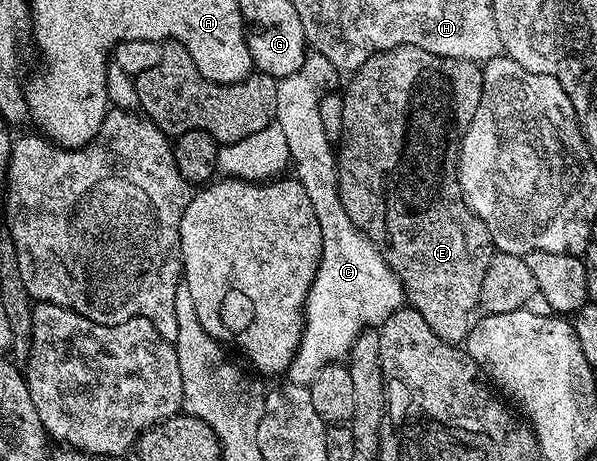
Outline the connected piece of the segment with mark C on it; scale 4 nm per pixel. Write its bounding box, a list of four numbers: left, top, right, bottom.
[277,53,406,387]

